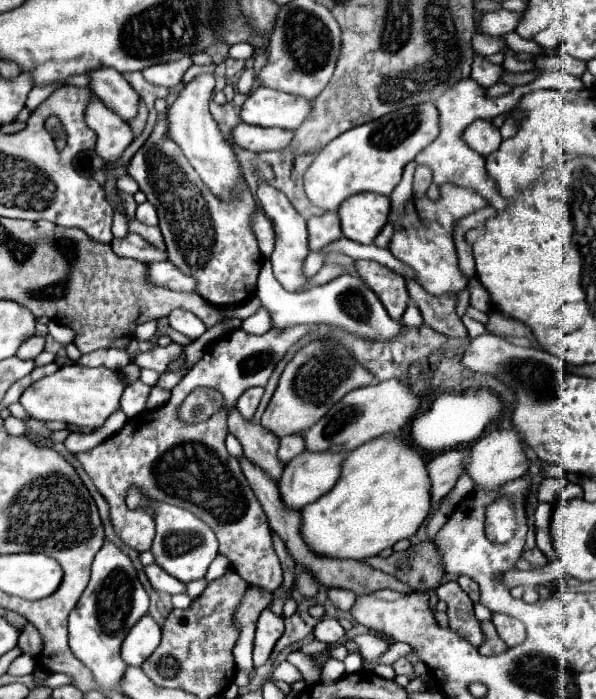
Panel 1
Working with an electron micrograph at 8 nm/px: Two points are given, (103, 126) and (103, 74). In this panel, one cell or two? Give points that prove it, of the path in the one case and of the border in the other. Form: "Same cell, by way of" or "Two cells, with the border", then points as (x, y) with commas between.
Two cells, with the border (95, 95), (109, 109), (112, 109), (112, 112), (115, 112), (118, 116), (120, 116), (120, 118), (124, 120), (124, 122), (129, 123)

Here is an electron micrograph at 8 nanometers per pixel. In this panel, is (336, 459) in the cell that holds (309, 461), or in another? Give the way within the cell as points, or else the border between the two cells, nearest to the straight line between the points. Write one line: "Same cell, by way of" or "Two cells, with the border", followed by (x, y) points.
Same cell, by way of (323, 461)

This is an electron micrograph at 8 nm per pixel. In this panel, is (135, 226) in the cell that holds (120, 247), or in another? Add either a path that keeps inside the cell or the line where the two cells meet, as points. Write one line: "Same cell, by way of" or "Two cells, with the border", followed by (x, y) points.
Two cells, with the border (130, 233), (139, 234), (144, 240), (146, 240), (146, 242), (149, 242), (150, 244), (153, 244), (154, 246), (161, 248), (161, 251), (165, 251)

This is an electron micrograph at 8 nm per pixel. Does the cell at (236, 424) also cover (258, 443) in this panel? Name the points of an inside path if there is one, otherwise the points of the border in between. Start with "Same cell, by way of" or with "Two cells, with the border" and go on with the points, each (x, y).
Same cell, by way of (247, 435)

